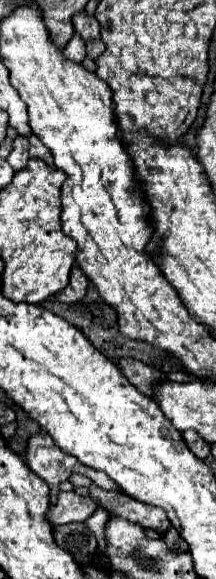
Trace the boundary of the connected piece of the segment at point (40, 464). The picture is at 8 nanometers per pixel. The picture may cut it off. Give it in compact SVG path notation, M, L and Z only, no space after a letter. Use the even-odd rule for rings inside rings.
M39 433L35 437L31 437L29 445L27 445L27 465L29 469L39 475L49 487L51 487L51 503L57 501L57 493L59 493L59 485L63 481L67 481L73 473L85 475L91 479L93 485L107 489L107 491L121 491L121 487L111 481L103 471L95 471L85 467L83 463L79 463L75 457L65 455L59 445L47 435L47 433Z

